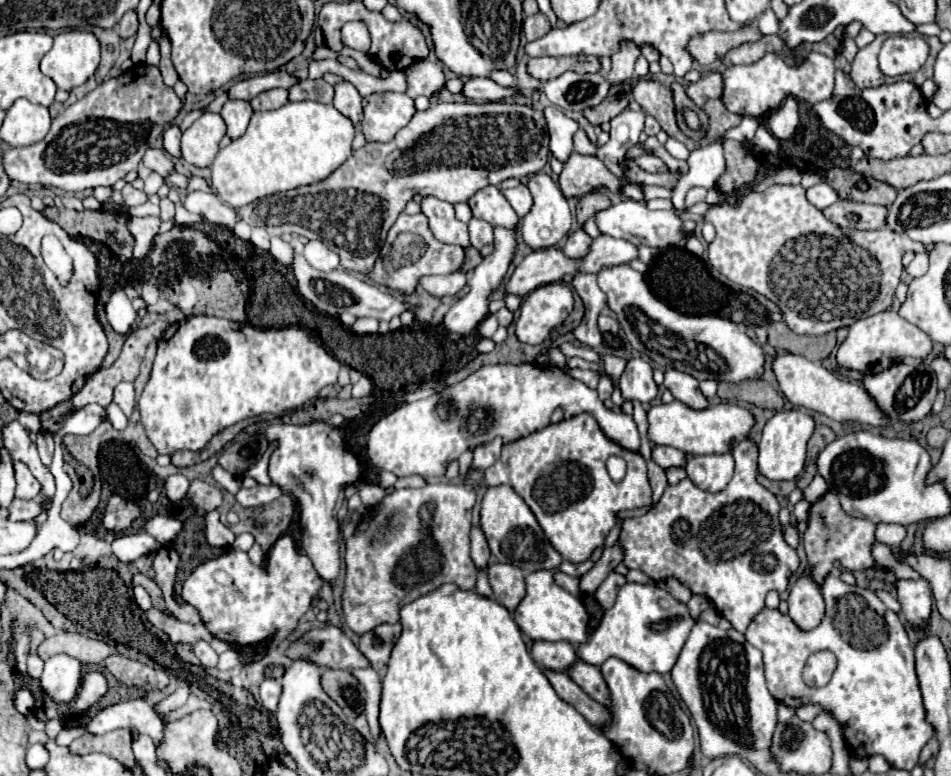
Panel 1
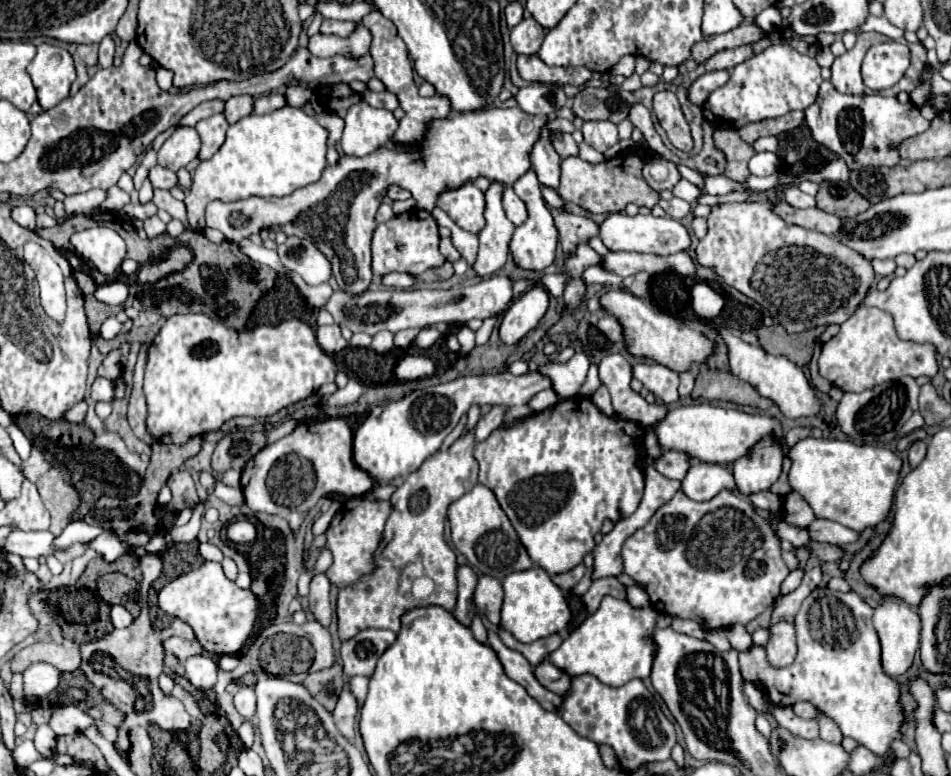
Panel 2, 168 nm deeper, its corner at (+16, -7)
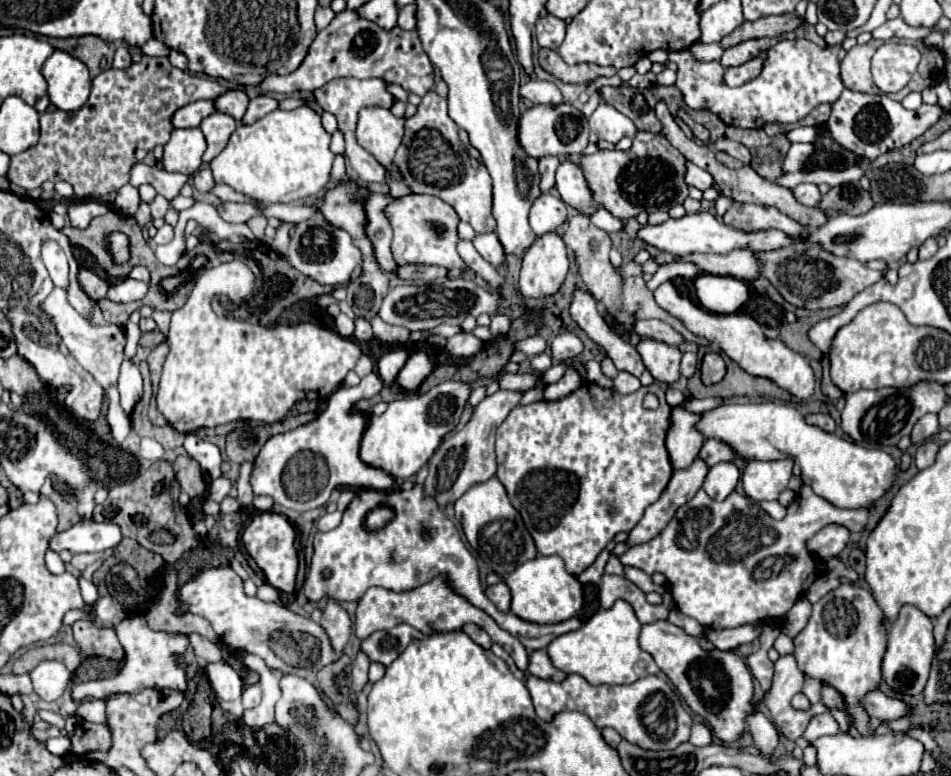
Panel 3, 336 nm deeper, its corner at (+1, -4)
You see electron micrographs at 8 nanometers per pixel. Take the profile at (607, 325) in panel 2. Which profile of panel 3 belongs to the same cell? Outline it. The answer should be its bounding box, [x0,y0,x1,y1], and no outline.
[633,320,685,346]

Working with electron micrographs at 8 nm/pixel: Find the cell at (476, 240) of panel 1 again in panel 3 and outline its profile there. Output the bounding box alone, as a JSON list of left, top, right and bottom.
[473,232,507,268]

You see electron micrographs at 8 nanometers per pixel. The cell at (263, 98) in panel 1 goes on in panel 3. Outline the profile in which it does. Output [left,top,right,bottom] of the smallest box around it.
[213,90,249,120]

